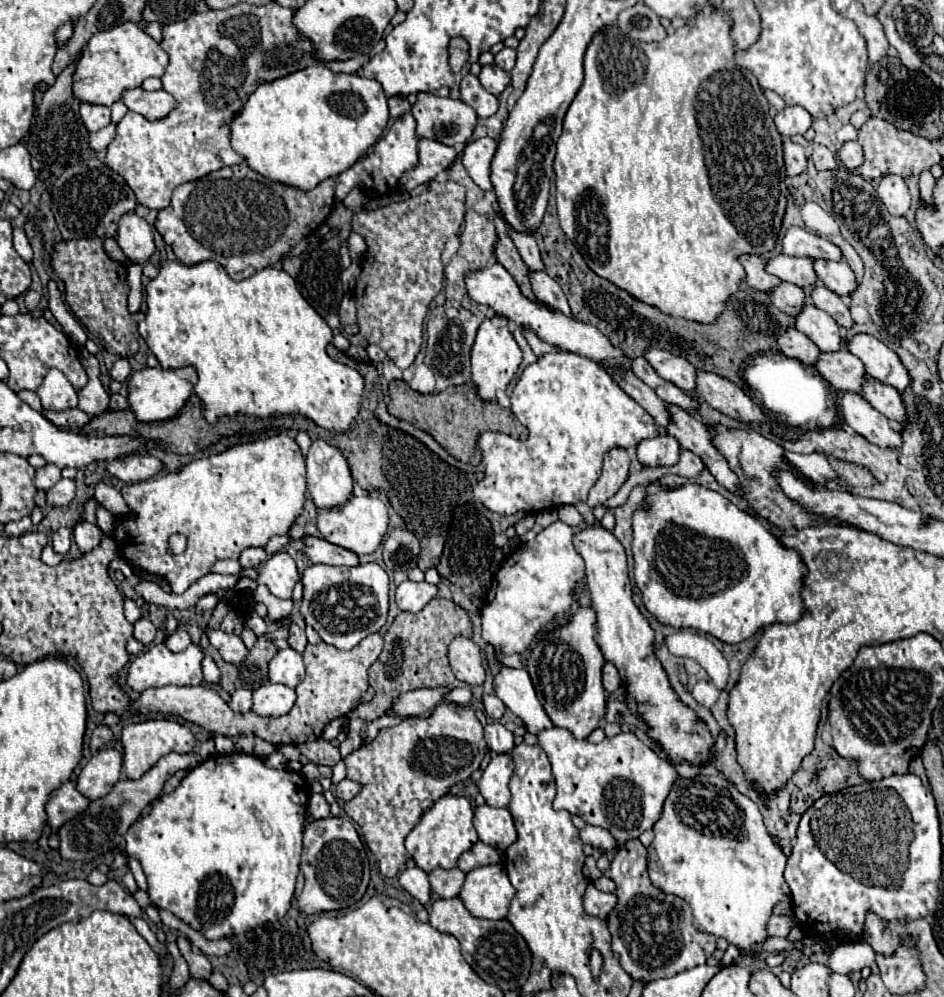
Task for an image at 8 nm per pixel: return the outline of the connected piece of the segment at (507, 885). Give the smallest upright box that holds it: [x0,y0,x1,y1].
[460,865,516,919]

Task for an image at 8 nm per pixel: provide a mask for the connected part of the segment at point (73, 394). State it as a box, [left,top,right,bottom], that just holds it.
[36,369,78,411]

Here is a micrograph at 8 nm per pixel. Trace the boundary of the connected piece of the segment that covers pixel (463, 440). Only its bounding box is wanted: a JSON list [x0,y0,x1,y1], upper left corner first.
[388,381,528,463]

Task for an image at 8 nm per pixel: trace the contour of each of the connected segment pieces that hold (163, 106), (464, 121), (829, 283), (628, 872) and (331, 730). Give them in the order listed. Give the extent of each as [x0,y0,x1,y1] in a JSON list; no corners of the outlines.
[[122,87,176,121],[412,93,478,147],[814,261,858,297],[604,839,716,981],[322,717,350,741]]

